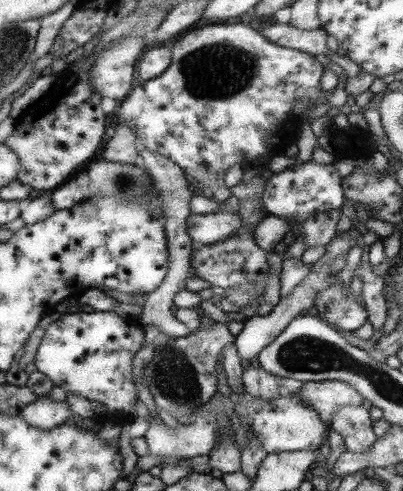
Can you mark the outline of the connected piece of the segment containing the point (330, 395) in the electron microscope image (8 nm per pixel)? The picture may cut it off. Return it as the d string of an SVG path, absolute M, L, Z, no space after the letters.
M338 379L305 382L294 395L311 406L328 427L337 406L359 406L362 401L361 394L354 387Z

